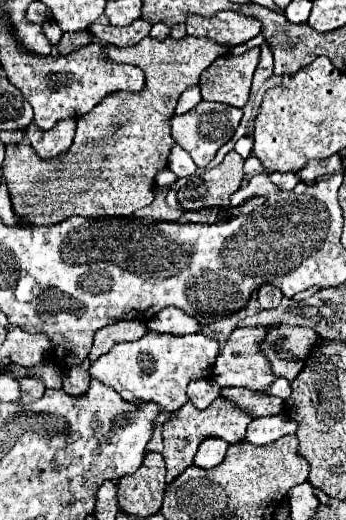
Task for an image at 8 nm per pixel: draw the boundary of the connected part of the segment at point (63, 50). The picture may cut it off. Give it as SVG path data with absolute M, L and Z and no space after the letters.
M84 29L84 31L74 31L74 33L64 33L56 47L58 47L60 55L68 55L68 53L72 53L92 41L94 41L94 37L92 37L90 29Z

